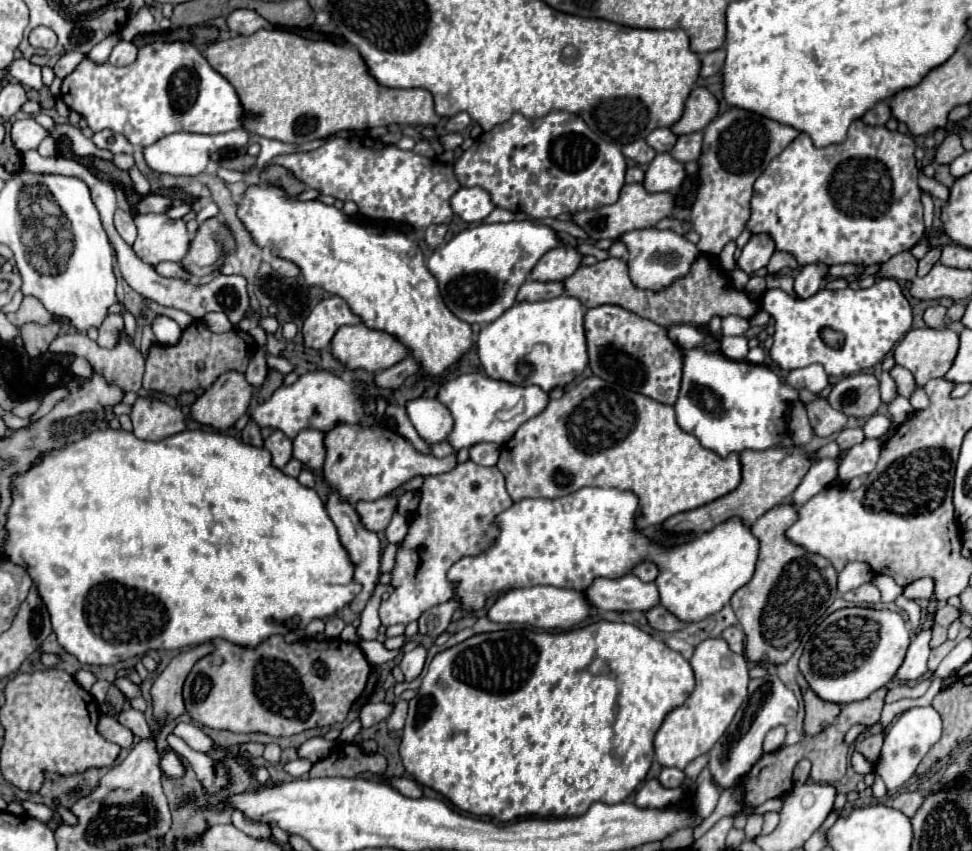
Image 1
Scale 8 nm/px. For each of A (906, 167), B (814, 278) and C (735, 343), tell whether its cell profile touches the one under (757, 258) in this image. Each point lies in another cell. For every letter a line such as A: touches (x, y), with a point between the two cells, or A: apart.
A: touches (768, 236)
B: apart
C: apart

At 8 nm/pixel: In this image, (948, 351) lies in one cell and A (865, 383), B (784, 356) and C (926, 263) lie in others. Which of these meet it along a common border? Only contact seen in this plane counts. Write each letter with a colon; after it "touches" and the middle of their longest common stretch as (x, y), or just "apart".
A: apart
B: touches (899, 340)
C: apart

